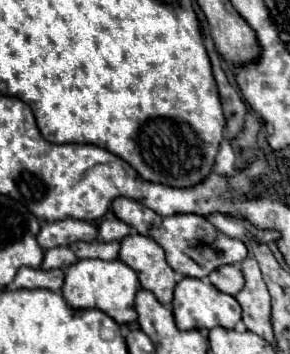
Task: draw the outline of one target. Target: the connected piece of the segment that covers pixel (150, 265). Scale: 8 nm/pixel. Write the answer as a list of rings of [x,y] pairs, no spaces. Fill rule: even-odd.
[[[131,233],[121,241],[119,259],[137,271],[143,289],[153,291],[165,307],[171,307],[175,289],[175,271],[165,261],[165,251],[147,235]]]

